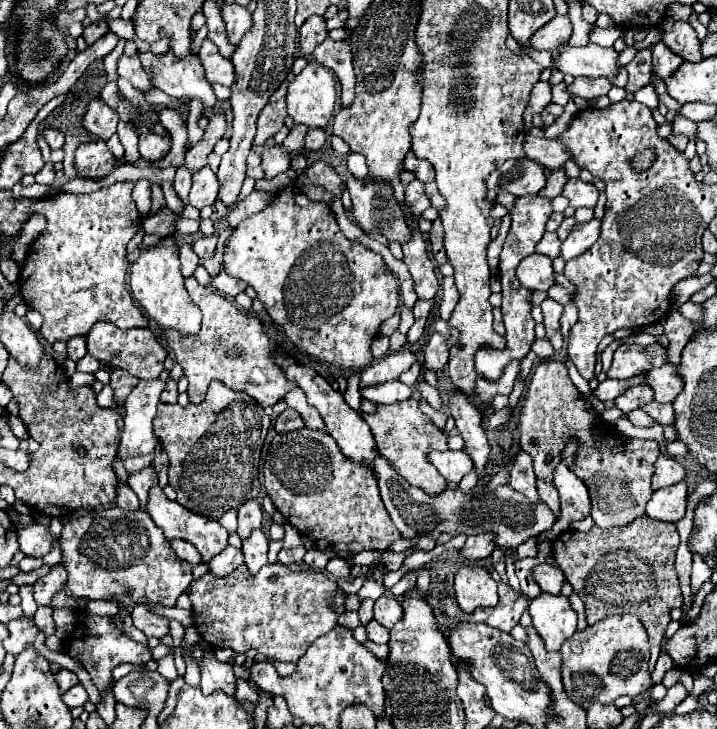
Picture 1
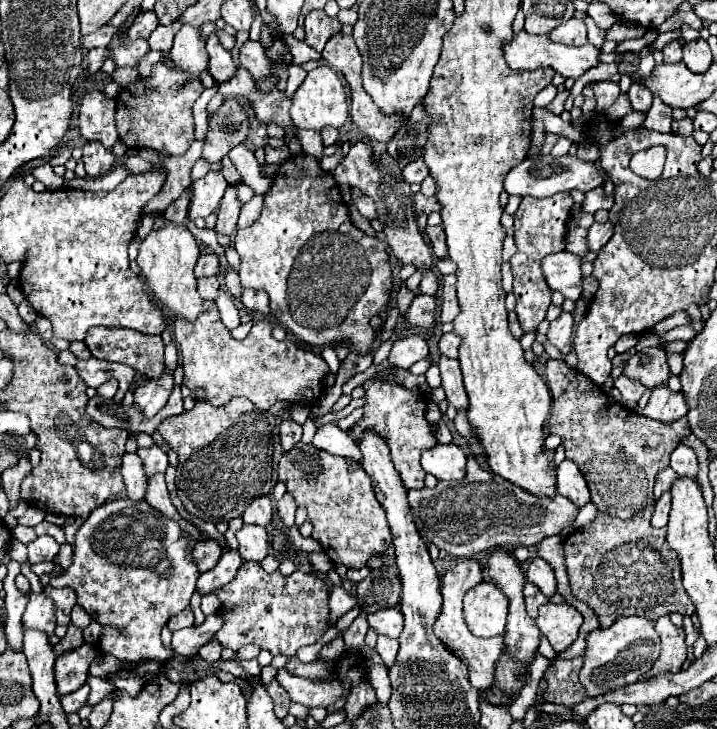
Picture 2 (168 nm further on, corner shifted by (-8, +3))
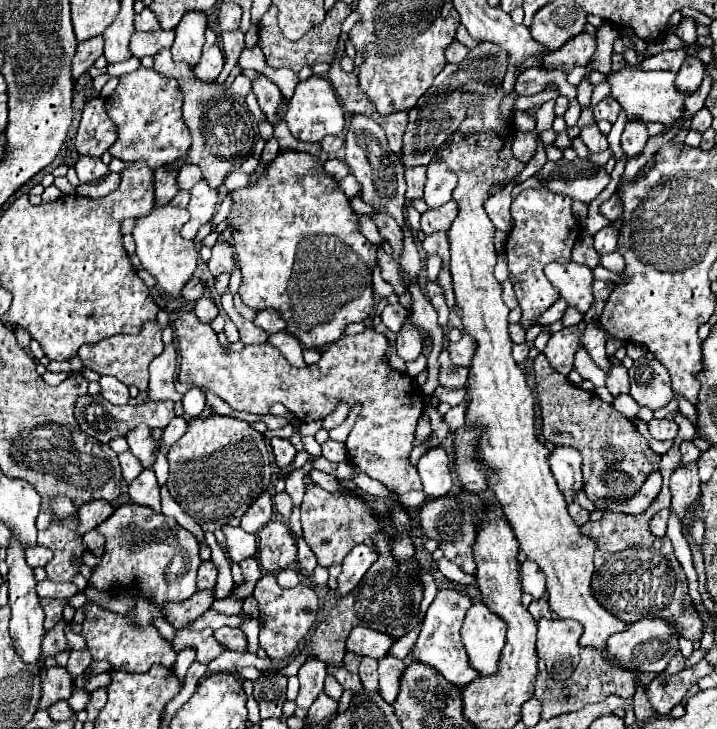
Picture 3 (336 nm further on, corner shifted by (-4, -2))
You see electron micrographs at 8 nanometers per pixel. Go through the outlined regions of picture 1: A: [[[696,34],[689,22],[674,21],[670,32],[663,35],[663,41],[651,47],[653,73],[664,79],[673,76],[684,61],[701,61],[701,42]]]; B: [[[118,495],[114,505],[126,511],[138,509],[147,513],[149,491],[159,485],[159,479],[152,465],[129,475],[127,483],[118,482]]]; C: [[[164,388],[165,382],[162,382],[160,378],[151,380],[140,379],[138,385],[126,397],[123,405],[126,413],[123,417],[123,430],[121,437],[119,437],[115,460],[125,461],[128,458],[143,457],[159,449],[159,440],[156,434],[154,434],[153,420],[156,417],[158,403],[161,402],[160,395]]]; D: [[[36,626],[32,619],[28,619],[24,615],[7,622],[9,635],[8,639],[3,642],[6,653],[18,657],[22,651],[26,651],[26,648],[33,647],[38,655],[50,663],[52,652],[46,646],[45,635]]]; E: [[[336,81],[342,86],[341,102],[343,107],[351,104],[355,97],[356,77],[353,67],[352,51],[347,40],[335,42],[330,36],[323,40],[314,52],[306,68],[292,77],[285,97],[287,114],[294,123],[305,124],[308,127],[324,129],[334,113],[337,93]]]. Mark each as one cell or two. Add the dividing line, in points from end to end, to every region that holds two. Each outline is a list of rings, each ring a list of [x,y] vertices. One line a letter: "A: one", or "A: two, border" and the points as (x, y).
A: two, border (662, 42), (673, 51), (684, 60)
B: two, border (127, 482), (138, 498), (139, 508)
C: one
D: one
E: two, border (310, 59), (324, 65), (336, 80)

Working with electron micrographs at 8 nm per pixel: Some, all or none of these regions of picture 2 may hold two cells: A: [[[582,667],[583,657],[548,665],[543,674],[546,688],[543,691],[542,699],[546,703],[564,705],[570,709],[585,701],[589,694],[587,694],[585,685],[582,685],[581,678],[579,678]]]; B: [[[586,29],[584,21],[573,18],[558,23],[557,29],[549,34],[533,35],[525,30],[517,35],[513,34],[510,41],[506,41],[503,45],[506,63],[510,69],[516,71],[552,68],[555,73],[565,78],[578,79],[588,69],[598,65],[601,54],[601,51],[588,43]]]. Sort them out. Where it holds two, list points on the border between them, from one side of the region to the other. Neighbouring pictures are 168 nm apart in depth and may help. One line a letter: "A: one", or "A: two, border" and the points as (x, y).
A: one
B: two, border (549, 34), (548, 36), (558, 43), (569, 45), (587, 43)

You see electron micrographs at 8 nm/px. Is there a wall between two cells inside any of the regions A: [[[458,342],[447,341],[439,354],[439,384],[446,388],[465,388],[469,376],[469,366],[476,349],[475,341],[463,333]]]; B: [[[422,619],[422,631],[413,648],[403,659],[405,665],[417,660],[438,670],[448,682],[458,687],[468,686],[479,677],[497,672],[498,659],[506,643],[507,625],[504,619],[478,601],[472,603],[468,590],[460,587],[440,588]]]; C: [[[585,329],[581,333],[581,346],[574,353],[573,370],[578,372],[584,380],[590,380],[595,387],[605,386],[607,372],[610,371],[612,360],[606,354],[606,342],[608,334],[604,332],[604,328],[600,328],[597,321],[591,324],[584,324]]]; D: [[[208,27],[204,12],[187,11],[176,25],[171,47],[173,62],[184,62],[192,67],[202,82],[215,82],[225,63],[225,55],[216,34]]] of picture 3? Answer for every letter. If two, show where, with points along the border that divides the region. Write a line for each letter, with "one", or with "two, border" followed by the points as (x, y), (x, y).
A: two, border (443, 348), (447, 351), (449, 359), (455, 365), (462, 365), (467, 368)
B: two, border (472, 603), (463, 617), (460, 639), (469, 664), (479, 674)
C: two, border (581, 346), (592, 360), (606, 374)
D: two, border (207, 26), (204, 30), (201, 54), (192, 67)

